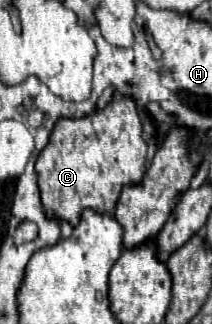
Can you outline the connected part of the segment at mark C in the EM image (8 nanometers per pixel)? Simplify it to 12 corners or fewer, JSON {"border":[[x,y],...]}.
{"border":[[121,96],[59,118],[35,162],[49,216],[113,214],[145,174],[143,118]]}

